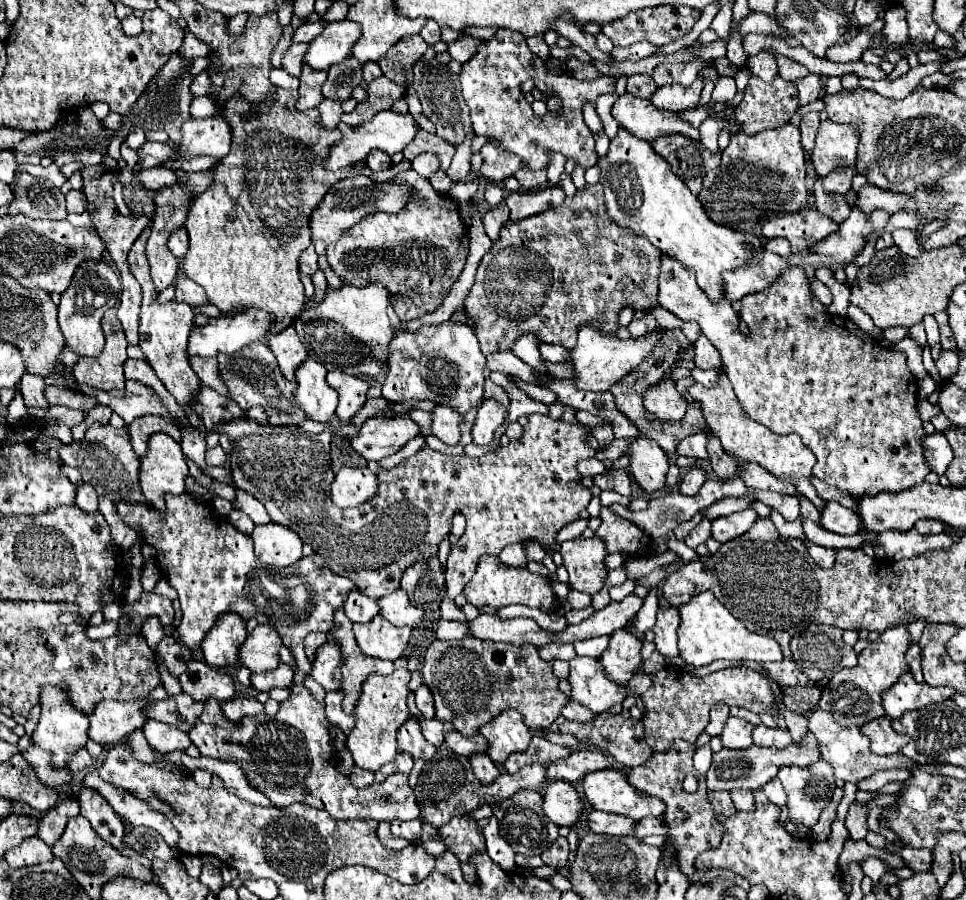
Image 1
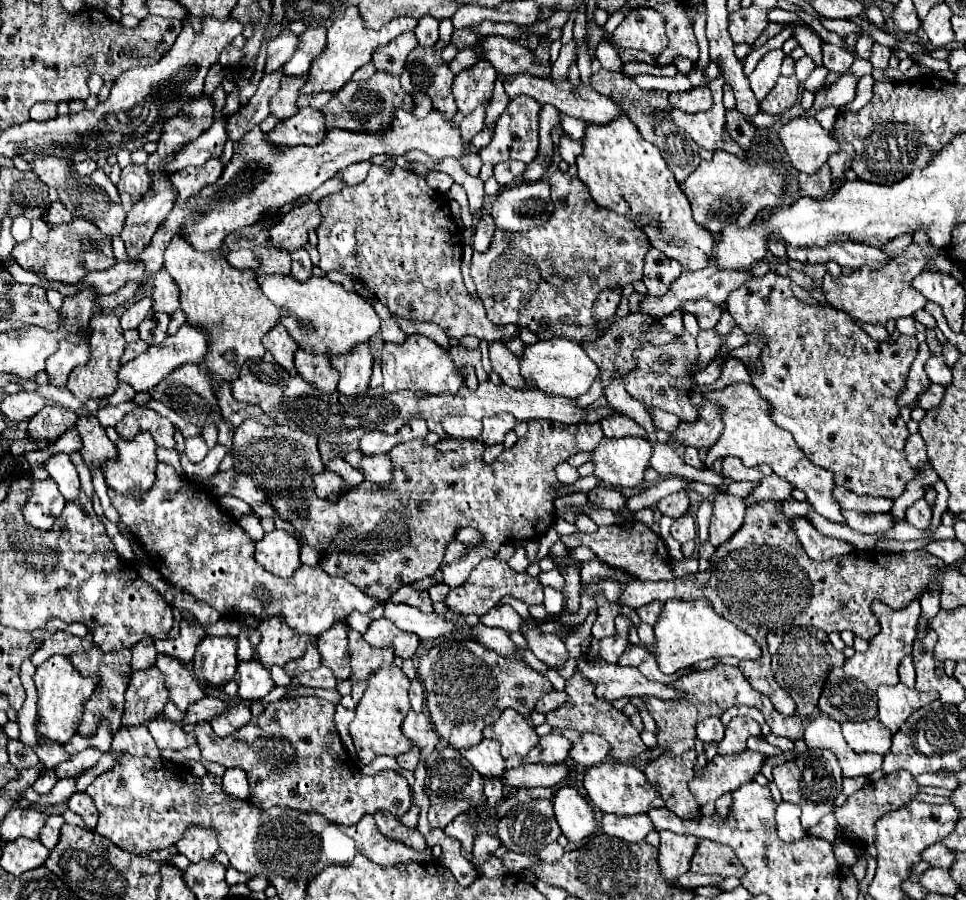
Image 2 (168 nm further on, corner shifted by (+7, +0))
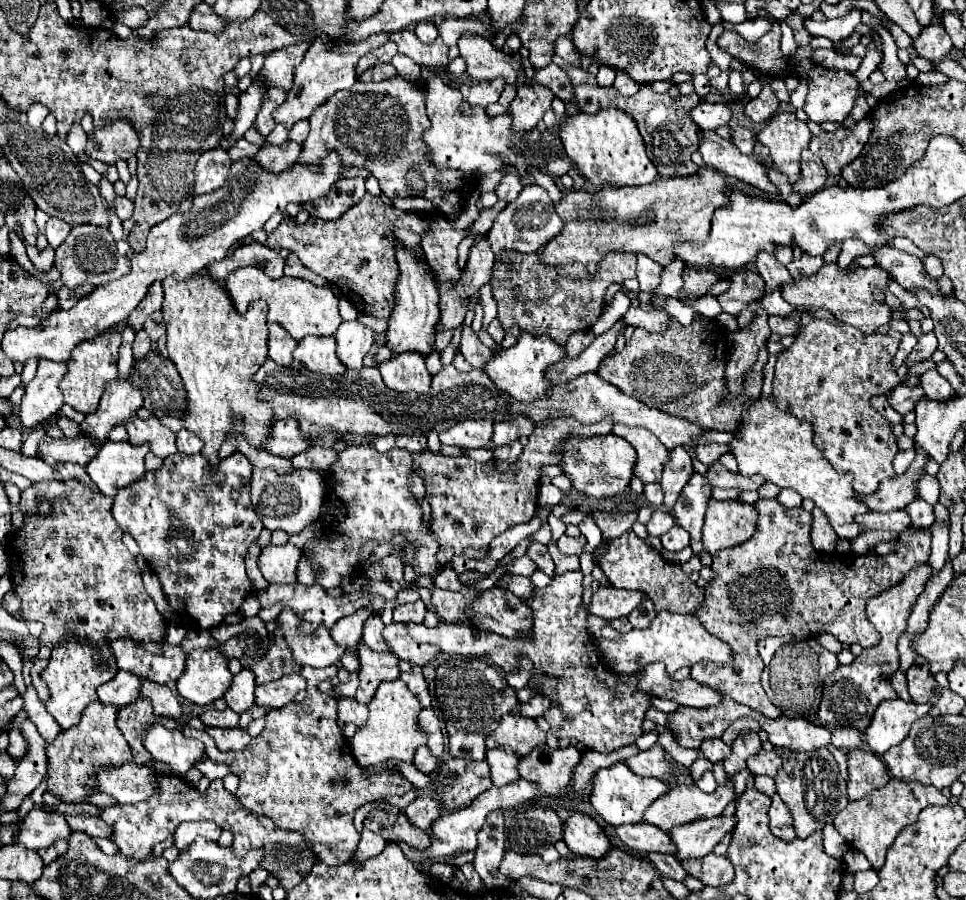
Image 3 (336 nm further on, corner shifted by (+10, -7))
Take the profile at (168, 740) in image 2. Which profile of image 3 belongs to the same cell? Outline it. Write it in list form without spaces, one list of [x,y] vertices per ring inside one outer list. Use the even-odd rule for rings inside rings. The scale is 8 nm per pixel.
[[[157,724],[147,730],[143,742],[155,760],[169,764],[179,774],[187,774],[193,762],[205,752],[201,740],[185,738],[181,730],[167,730]]]

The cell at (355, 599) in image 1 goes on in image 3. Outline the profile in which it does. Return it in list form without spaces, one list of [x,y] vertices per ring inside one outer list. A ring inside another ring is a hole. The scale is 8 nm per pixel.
[[[379,616],[369,618],[369,620],[365,622],[365,628],[363,628],[363,642],[365,642],[369,648],[377,650],[377,652],[389,652],[389,648],[385,648],[385,640],[383,640],[383,636],[381,636],[383,628],[385,628],[385,624],[381,622]]]

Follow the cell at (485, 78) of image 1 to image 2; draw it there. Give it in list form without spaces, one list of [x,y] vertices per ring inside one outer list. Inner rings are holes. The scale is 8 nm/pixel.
[[[486,59],[462,69],[454,77],[454,99],[458,111],[470,115],[478,105],[490,105],[496,79],[498,73]]]

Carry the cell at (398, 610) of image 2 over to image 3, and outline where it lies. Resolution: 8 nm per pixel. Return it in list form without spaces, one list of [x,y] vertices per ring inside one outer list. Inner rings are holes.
[[[577,570],[577,572],[567,572],[567,574],[563,574],[563,576],[553,576],[553,584],[551,584],[551,586],[533,592],[533,597],[524,601],[533,611],[533,628],[531,628],[531,638],[529,638],[529,640],[521,640],[521,638],[509,640],[509,638],[505,638],[505,636],[497,636],[495,632],[481,632],[479,628],[473,628],[473,626],[469,626],[469,624],[449,624],[449,622],[441,622],[441,624],[435,626],[435,628],[427,628],[427,626],[423,626],[423,624],[407,624],[407,628],[409,628],[411,638],[417,640],[417,642],[435,644],[435,646],[439,646],[439,648],[441,648],[443,652],[447,652],[447,654],[457,654],[457,656],[465,656],[465,658],[487,658],[495,668],[501,668],[503,672],[515,672],[515,670],[517,670],[517,660],[519,660],[519,656],[527,656],[527,658],[533,662],[533,676],[531,676],[531,680],[529,680],[529,686],[535,688],[537,694],[543,694],[543,696],[547,696],[547,698],[551,700],[551,714],[545,714],[545,720],[547,720],[549,726],[551,726],[551,734],[555,734],[557,738],[569,738],[569,740],[575,738],[581,746],[591,748],[591,750],[597,750],[597,752],[613,752],[613,750],[619,750],[619,748],[623,748],[623,746],[635,744],[635,740],[643,734],[645,712],[651,708],[651,698],[653,698],[653,696],[645,696],[645,692],[641,692],[641,690],[637,688],[637,676],[641,676],[639,672],[635,672],[635,674],[615,674],[611,668],[605,668],[605,664],[599,660],[599,656],[597,656],[597,652],[595,652],[595,638],[593,638],[593,636],[587,632],[587,628],[585,628],[587,612],[585,612],[585,608],[581,606],[581,602],[583,602],[583,600],[581,600],[581,594],[583,594],[583,586],[581,586],[581,584],[583,584],[583,572],[581,572],[581,570]]]

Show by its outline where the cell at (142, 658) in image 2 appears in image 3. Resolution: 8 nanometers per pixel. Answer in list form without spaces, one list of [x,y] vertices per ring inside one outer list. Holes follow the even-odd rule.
[[[117,672],[113,680],[97,688],[97,698],[105,706],[115,706],[117,710],[139,698],[141,678],[131,672]]]

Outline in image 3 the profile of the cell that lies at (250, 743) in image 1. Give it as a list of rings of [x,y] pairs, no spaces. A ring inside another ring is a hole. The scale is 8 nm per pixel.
[[[337,666],[303,668],[307,681],[307,697],[303,702],[289,702],[279,710],[267,712],[263,732],[253,738],[251,746],[239,752],[221,752],[207,732],[197,730],[205,752],[213,762],[223,762],[241,778],[237,798],[255,812],[271,818],[283,830],[303,834],[305,844],[315,856],[331,866],[351,860],[359,844],[359,834],[353,828],[353,814],[359,806],[379,798],[397,794],[403,796],[413,788],[397,770],[383,768],[379,774],[361,768],[349,748],[349,740],[337,722],[337,700],[319,691],[321,681],[338,674]],[[313,684],[313,686],[311,686]],[[307,700],[311,704],[307,704]]]

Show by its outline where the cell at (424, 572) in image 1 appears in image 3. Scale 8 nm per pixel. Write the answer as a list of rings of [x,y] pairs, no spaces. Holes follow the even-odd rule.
[[[417,600],[417,602],[411,602],[411,604],[403,604],[403,606],[397,606],[393,610],[393,622],[413,622],[413,624],[421,624],[423,622],[423,616],[425,616],[425,604],[423,600]]]

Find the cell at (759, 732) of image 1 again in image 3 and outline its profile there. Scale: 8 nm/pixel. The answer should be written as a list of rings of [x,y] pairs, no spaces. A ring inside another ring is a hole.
[[[761,750],[759,754],[751,756],[747,760],[747,768],[751,770],[751,774],[767,774],[767,776],[775,776],[781,770],[781,758],[775,752],[765,752]]]

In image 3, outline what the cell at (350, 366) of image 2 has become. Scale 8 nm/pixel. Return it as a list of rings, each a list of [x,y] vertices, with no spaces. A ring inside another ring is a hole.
[[[359,320],[341,322],[341,328],[335,332],[337,338],[337,356],[349,370],[361,370],[363,356],[369,352],[375,340],[375,332],[363,326]]]

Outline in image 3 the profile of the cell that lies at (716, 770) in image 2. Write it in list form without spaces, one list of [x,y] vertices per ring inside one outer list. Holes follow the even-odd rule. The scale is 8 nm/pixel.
[[[731,782],[719,786],[713,794],[701,792],[695,784],[675,784],[669,794],[661,796],[645,810],[643,822],[669,832],[671,828],[697,818],[719,816],[733,798]]]

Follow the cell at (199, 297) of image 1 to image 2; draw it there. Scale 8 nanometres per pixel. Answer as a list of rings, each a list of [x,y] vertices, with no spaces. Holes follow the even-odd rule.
[[[160,269],[154,277],[152,299],[154,299],[154,309],[164,311],[168,315],[172,315],[180,307],[180,289],[176,289],[176,281],[172,281],[166,269]]]

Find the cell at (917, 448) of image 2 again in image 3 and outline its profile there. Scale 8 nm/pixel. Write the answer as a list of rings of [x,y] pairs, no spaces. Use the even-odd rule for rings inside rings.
[[[899,450],[897,456],[895,456],[895,460],[893,460],[893,470],[895,470],[897,474],[907,472],[909,464],[913,462],[913,458],[915,458],[915,450]]]

